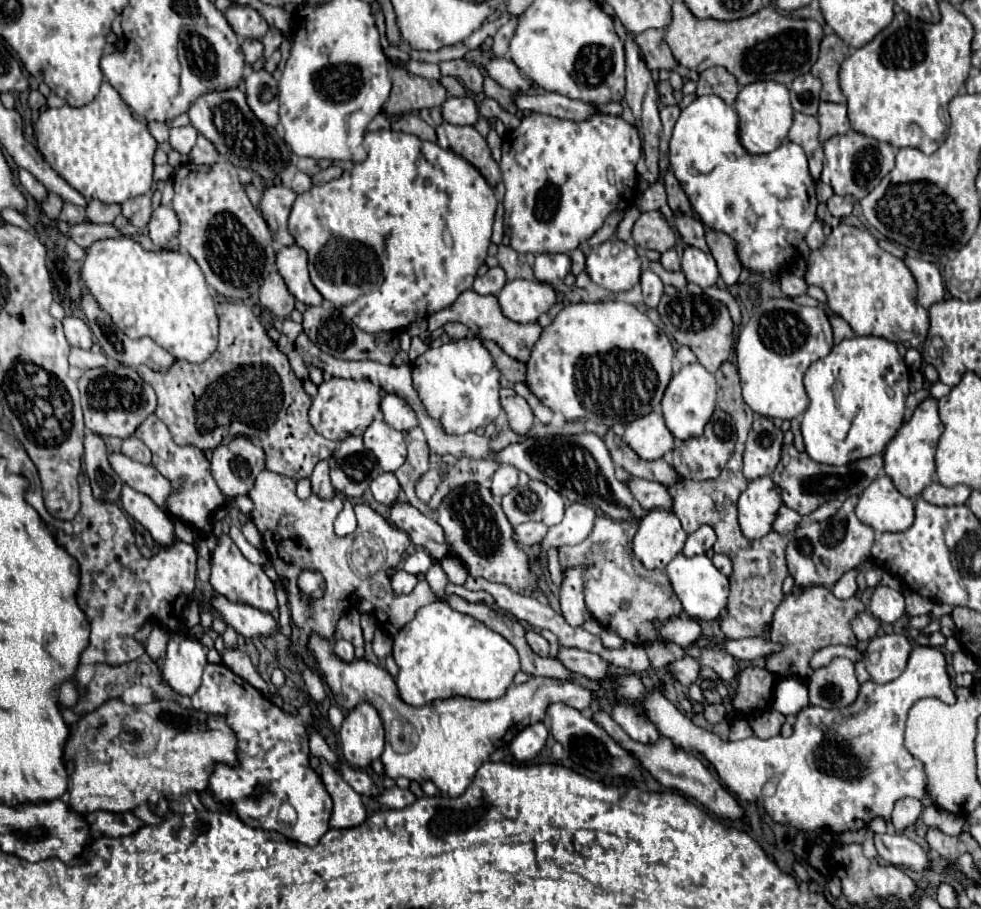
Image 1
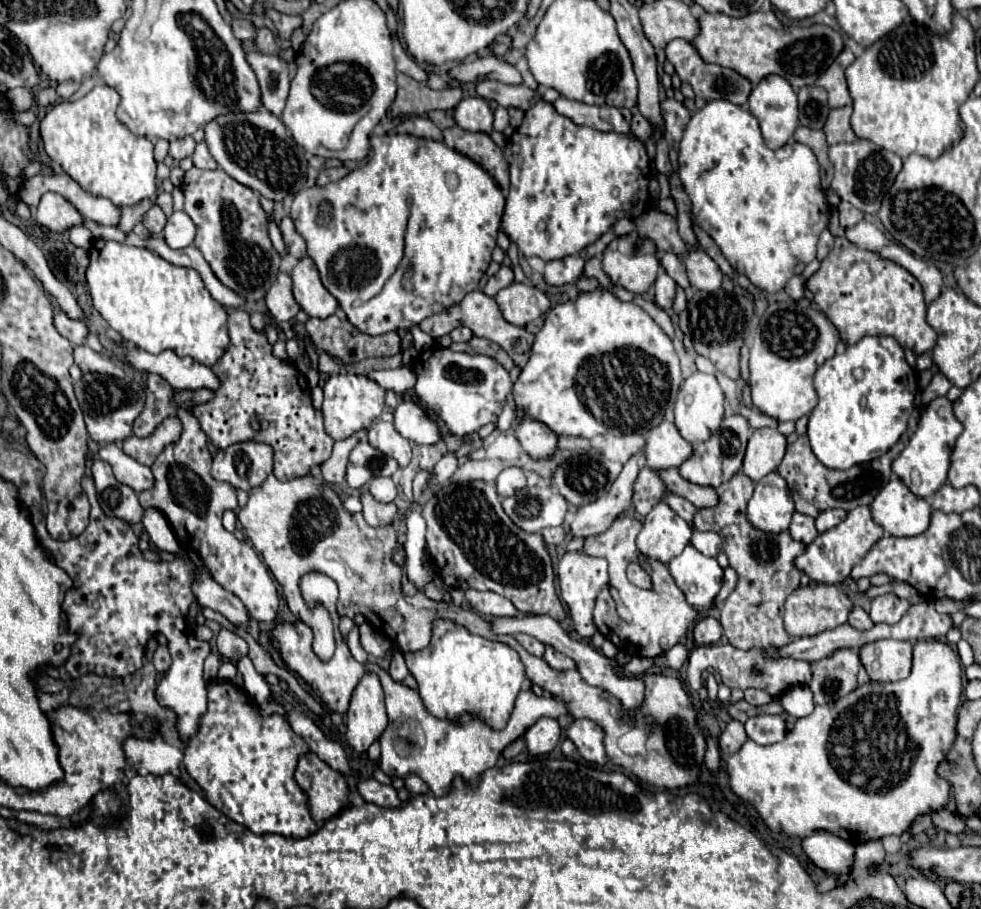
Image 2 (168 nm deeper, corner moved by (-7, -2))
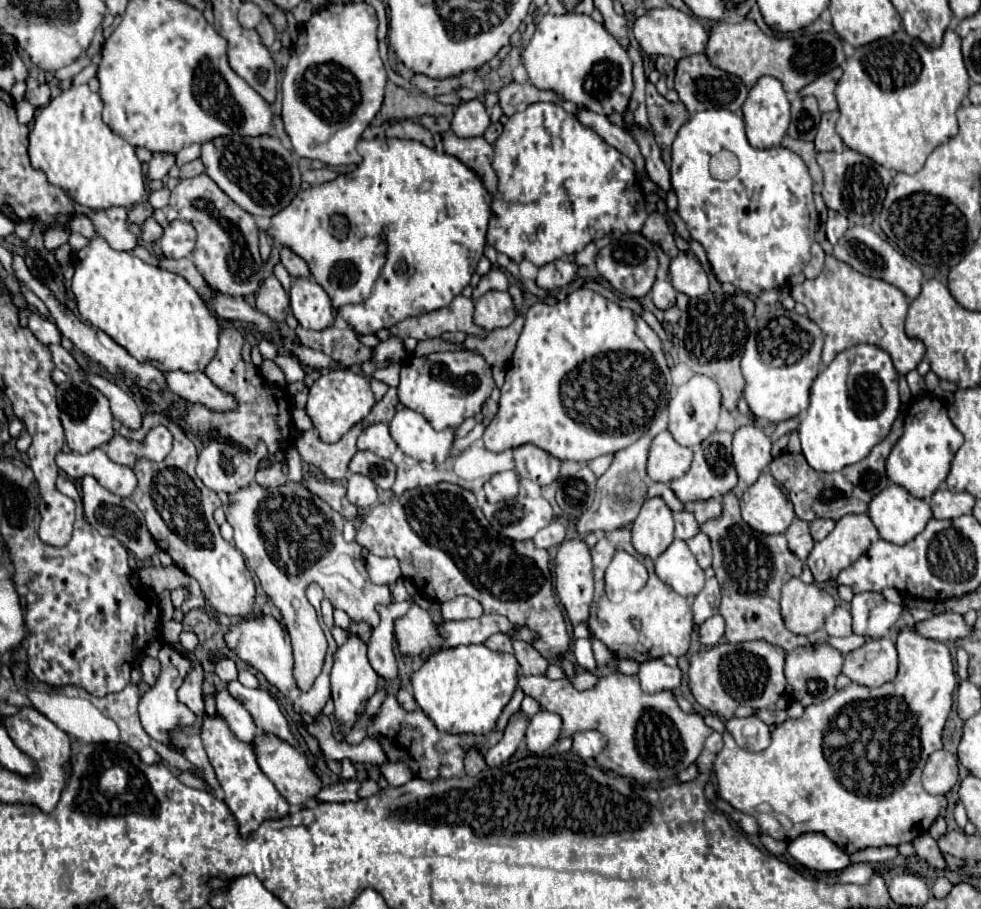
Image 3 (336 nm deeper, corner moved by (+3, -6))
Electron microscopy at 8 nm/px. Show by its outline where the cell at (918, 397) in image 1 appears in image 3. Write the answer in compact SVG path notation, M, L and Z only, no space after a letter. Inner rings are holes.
M896 419L888 437L876 445L870 455L860 461L860 463L854 463L854 465L848 465L844 467L842 471L834 471L834 473L818 473L814 471L802 453L798 455L792 455L792 453L784 453L780 457L776 457L772 463L770 463L770 473L776 477L776 481L788 491L798 515L806 521L812 521L810 515L804 515L802 513L802 503L804 501L812 501L810 505L810 513L812 517L826 517L826 519L832 519L832 521L838 521L842 519L844 515L848 513L866 513L868 511L868 503L872 501L872 497L876 497L880 491L884 491L888 487L888 477L886 477L886 459L888 459L888 453L892 449L892 445L898 441L898 437L902 435L902 419Z

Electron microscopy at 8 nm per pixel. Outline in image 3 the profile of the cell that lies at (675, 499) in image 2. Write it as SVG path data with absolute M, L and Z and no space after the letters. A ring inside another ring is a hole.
M682 511L682 513L674 513L674 521L676 521L676 537L678 539L692 539L694 535L700 533L700 525L698 521L692 517L692 513Z

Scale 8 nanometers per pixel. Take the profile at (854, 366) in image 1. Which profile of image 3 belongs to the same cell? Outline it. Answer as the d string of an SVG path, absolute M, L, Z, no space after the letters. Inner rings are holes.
M856 345L844 349L814 379L810 405L799 417L798 435L806 461L816 471L840 471L846 465L862 461L872 447L890 433L898 407L898 373L890 355L876 345Z

